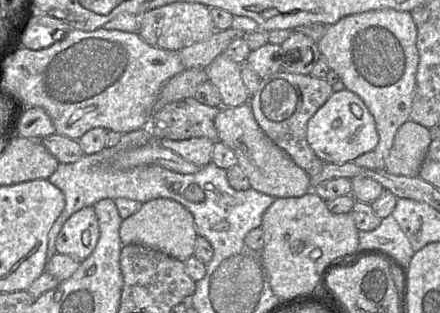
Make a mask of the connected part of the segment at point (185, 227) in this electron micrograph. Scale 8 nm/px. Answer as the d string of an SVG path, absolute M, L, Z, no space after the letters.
M167 198L153 199L144 203L137 213L123 220L120 226L120 238L123 246L144 245L181 262L194 256L197 236L192 214L182 204Z

